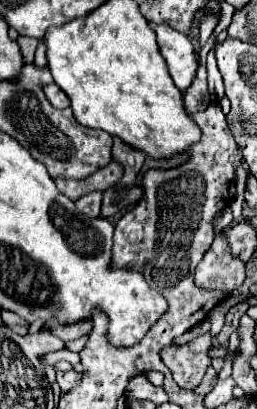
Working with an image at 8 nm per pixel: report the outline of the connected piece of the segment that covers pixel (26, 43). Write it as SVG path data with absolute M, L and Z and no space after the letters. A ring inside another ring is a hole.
M18 37L18 45L20 45L20 53L24 57L24 63L32 63L34 61L34 53L38 47L38 39L34 37Z

